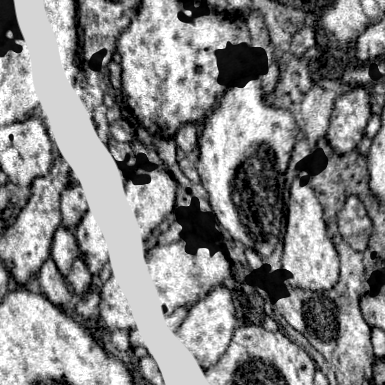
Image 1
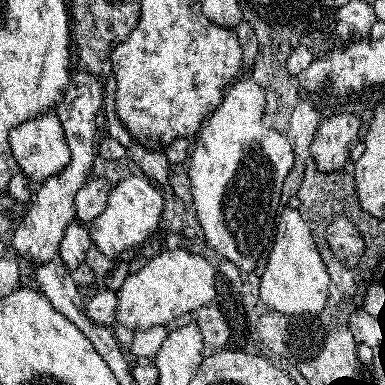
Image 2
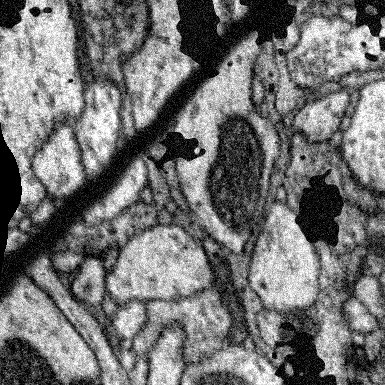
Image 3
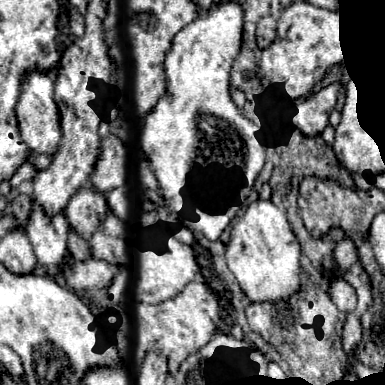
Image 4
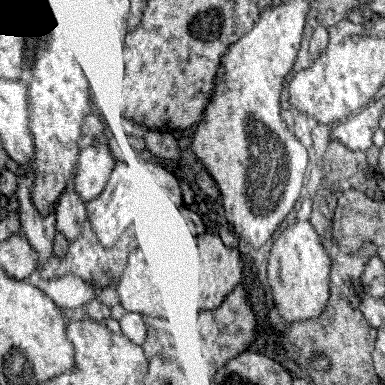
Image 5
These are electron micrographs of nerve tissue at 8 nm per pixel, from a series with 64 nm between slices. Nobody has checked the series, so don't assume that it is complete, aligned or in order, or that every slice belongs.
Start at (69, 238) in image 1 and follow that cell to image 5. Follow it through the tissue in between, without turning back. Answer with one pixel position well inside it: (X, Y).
(71, 214)

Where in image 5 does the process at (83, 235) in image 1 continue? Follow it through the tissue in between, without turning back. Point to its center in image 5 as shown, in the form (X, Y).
(127, 197)

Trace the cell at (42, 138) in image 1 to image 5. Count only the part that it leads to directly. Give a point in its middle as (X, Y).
(7, 99)

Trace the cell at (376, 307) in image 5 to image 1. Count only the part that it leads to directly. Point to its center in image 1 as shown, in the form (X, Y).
(380, 311)

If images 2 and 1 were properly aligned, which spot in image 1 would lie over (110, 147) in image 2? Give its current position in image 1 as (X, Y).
(124, 129)

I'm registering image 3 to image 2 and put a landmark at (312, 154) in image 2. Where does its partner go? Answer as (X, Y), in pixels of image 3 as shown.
(295, 134)

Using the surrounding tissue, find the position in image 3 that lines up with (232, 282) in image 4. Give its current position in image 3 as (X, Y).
(251, 293)

